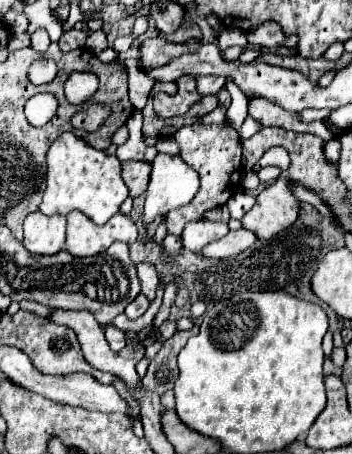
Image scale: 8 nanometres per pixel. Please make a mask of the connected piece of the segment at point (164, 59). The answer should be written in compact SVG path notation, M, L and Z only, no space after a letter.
M156 36L156 38L150 38L142 44L140 64L144 68L164 66L170 60L174 60L174 58L186 54L186 52L194 52L198 48L200 48L200 42L196 42L196 40L190 40L188 44L174 44L174 42L168 42L166 38L162 38L162 36Z

